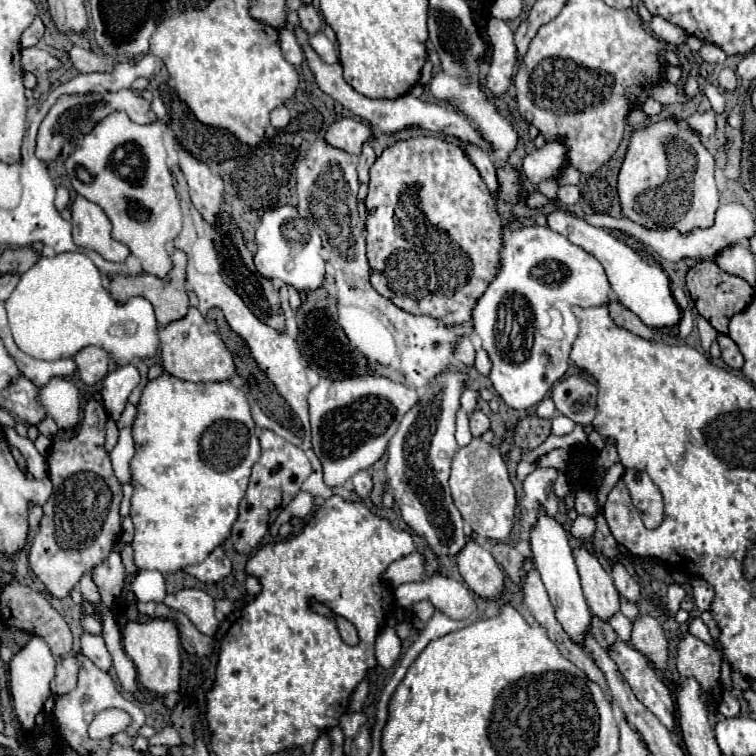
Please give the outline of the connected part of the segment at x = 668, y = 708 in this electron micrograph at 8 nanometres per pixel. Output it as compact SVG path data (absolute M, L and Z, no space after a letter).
M616 641L608 649L608 655L614 659L620 673L630 683L634 695L668 727L672 735L676 735L676 707L670 689L664 685L664 681L658 679L654 667L648 665L650 661L646 655L624 641Z

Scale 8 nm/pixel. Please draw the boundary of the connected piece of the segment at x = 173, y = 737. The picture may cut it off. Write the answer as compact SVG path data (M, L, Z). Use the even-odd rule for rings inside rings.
M168 725L168 727L164 728L164 731L160 731L158 735L150 737L148 741L150 741L150 745L168 745L168 747L182 743L178 731L176 731L172 725Z

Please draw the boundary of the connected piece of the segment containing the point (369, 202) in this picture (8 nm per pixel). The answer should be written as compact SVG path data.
M426 135L398 141L392 147L386 147L384 153L370 167L370 191L366 197L366 211L368 211L366 247L368 247L370 269L372 269L372 287L382 297L390 299L396 307L400 307L412 315L430 315L434 319L444 321L446 325L456 325L456 323L468 321L472 317L472 307L474 307L476 299L484 293L484 287L488 287L488 283L492 281L492 275L496 275L496 267L500 261L500 249L502 249L502 223L500 223L500 215L496 215L492 193L488 191L486 183L480 179L480 173L476 171L476 167L472 167L472 163L468 163L468 157L464 155L464 151L454 143L446 143L442 139L426 137Z

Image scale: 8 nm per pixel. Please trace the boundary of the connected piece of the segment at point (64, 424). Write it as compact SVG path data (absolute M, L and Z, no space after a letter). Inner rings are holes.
M54 377L40 389L40 401L60 429L72 429L80 422L80 393L65 377Z

